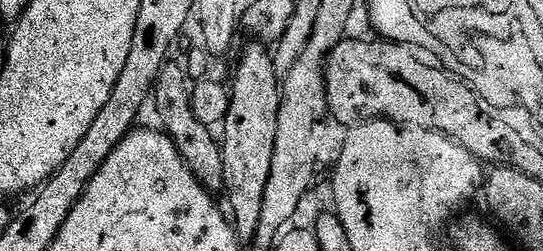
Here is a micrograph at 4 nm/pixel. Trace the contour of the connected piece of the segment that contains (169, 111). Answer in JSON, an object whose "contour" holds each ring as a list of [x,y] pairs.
{"contour":[[[166,64],[161,70],[161,76],[154,87],[153,106],[161,121],[160,126],[169,139],[172,140],[185,163],[196,175],[196,179],[204,185],[205,190],[212,195],[220,194],[225,188],[223,181],[223,159],[220,144],[214,141],[208,126],[205,126],[192,110],[191,89],[186,79],[171,64]]]}

